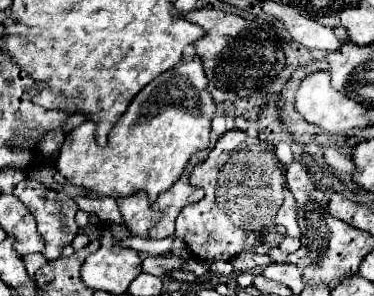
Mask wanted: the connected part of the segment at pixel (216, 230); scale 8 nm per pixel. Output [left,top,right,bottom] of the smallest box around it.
[174,128,300,260]

